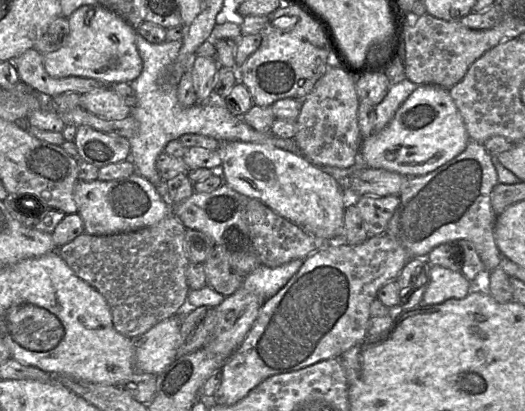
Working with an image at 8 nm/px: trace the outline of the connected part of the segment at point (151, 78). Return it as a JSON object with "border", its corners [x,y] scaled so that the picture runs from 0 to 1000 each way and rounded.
{"border":[[[259,83],[259,112],[272,148],[267,182],[248,200],[257,224],[259,251],[250,280],[263,294],[263,324],[244,338],[250,389],[265,421],[290,450],[307,445],[309,436],[297,414],[299,382],[312,367],[320,345],[358,324],[404,333],[419,345],[463,343],[505,350],[507,324],[484,316],[463,297],[461,285],[444,282],[425,253],[425,243],[402,241],[392,251],[373,251],[347,260],[337,238],[337,209],[326,182],[326,158],[333,151],[347,97],[286,105],[267,83]]]}

